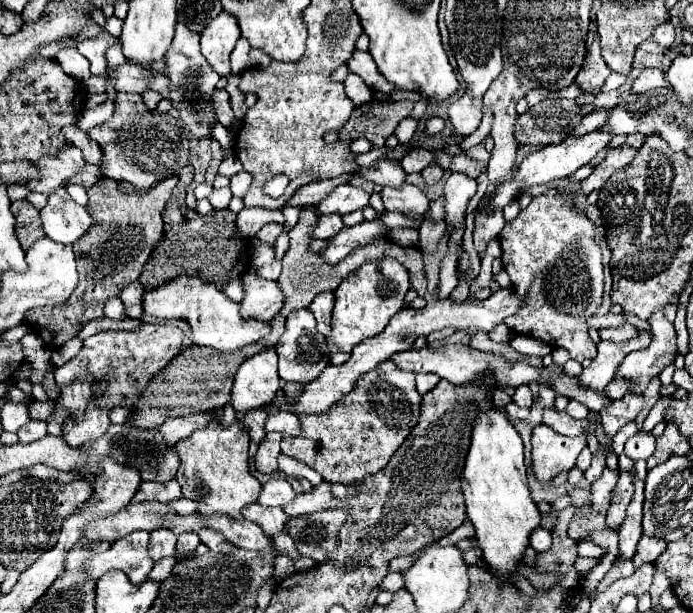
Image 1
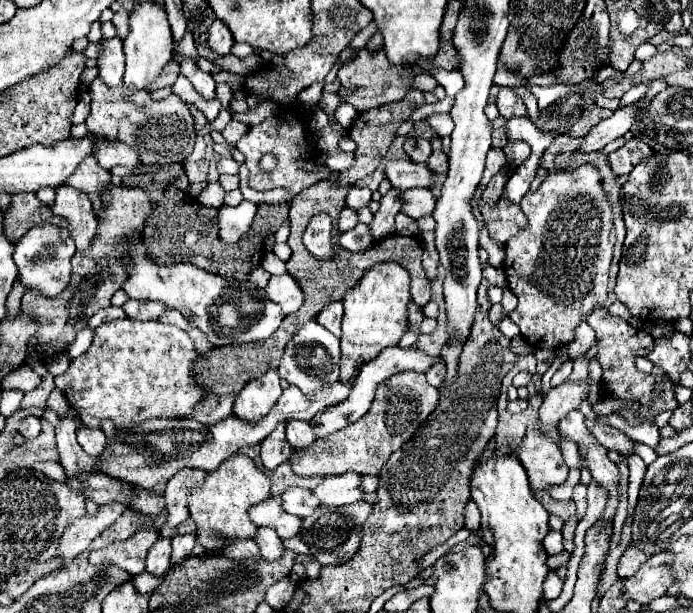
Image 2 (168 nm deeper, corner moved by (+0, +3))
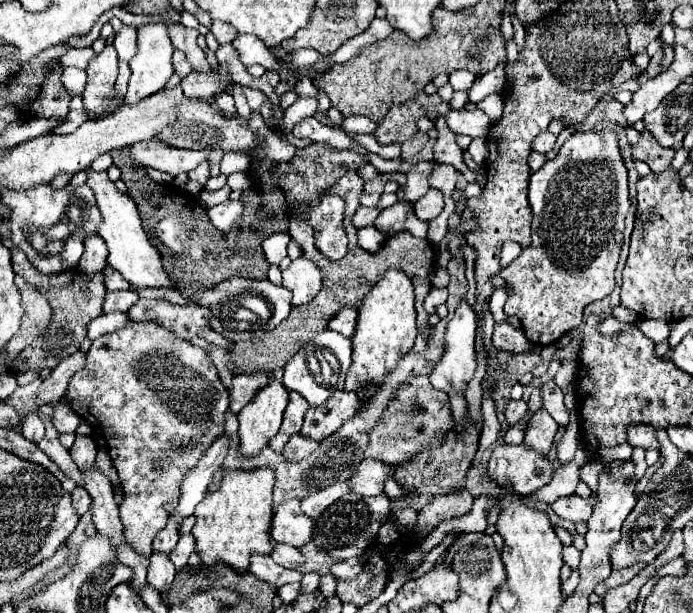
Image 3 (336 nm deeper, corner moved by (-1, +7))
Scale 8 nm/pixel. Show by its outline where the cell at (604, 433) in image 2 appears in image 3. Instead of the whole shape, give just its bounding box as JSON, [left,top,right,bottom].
[627,424,661,450]

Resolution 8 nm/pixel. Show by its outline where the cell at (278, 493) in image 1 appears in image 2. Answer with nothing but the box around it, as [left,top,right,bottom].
[280,488,320,518]

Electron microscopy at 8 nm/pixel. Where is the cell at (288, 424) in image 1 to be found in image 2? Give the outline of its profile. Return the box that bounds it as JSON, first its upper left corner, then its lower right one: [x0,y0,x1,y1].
[286,420,316,448]

